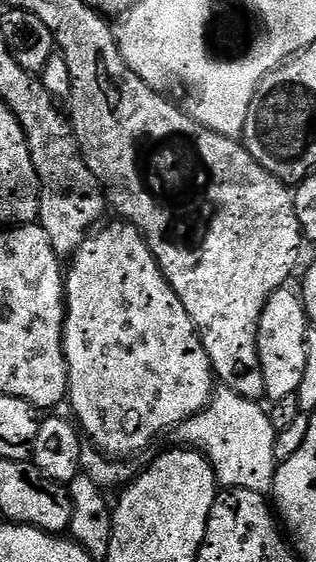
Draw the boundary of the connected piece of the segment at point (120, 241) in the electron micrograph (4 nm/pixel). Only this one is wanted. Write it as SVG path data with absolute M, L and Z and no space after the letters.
M107 222L87 235L72 256L74 264L69 264L65 272L66 320L62 338L68 361L68 407L74 410L73 418L81 434L107 457L126 457L122 455L144 450L161 431L178 428L200 410L199 404L190 403L192 324L188 309L184 309L164 277L142 232L128 222L117 222Z

